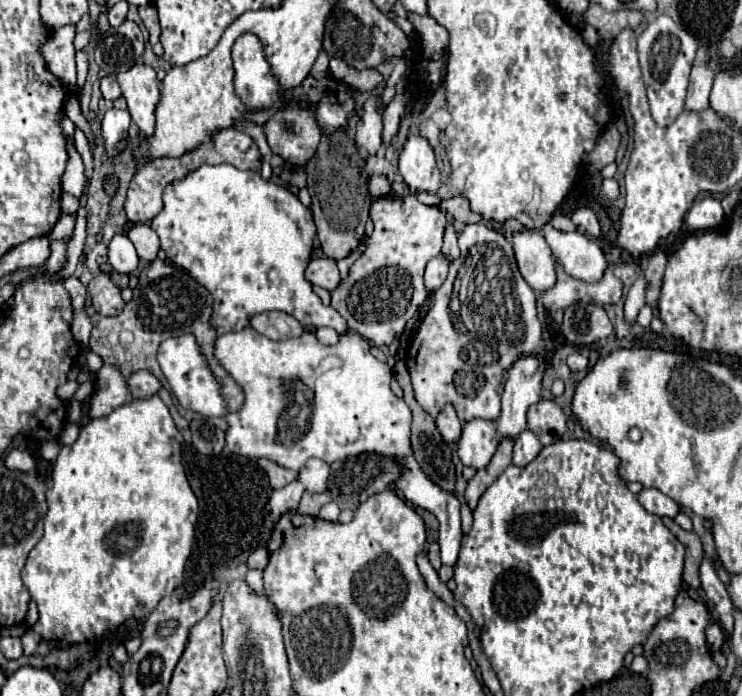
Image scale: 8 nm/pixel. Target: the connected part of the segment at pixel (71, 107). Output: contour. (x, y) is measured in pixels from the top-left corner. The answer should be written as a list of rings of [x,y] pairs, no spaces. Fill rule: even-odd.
[[[76,93],[68,95],[68,107],[64,107],[64,111],[66,111],[68,119],[70,119],[80,131],[84,131],[88,143],[94,145],[94,141],[92,141],[92,127],[90,127],[90,123],[86,121],[86,117],[84,117],[82,111],[80,111],[80,101],[78,101],[78,95],[76,95]]]

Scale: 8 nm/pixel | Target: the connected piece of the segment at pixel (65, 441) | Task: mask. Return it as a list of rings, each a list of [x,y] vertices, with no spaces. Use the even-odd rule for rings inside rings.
[[[66,425],[64,429],[62,429],[62,433],[60,433],[60,443],[62,445],[72,445],[74,441],[76,441],[76,437],[78,437],[78,425]]]

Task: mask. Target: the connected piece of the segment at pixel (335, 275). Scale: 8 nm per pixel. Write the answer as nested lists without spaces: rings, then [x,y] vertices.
[[[312,259],[310,265],[306,267],[306,279],[322,289],[334,291],[334,287],[340,283],[340,273],[336,267],[336,261],[332,259]]]

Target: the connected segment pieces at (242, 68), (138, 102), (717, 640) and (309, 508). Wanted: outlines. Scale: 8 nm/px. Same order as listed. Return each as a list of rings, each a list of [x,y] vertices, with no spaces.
[[[242,35],[236,41],[232,59],[236,69],[234,87],[248,109],[272,107],[278,99],[284,99],[278,95],[280,87],[272,79],[270,67],[262,53],[262,45],[254,35]]]
[[[134,65],[132,69],[120,73],[116,81],[120,83],[122,95],[128,101],[132,121],[144,135],[152,135],[156,121],[154,107],[160,99],[160,81],[156,77],[156,71],[150,65]]]
[[[710,625],[708,631],[706,631],[706,637],[708,637],[708,645],[710,645],[712,651],[720,651],[724,641],[726,641],[726,635],[724,635],[720,625]]]
[[[306,491],[302,495],[302,501],[300,501],[300,507],[298,507],[298,513],[300,515],[310,515],[310,517],[316,517],[318,515],[318,509],[332,501],[332,495],[330,491],[322,491],[322,493],[312,493],[312,491]]]

